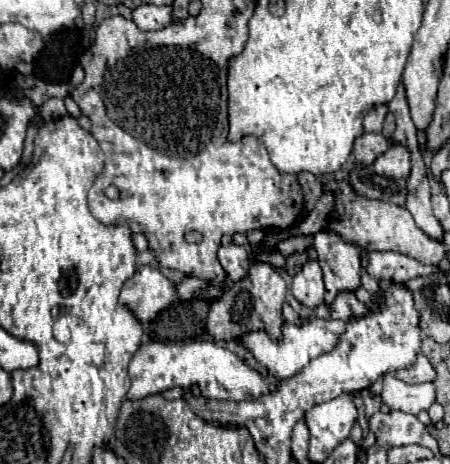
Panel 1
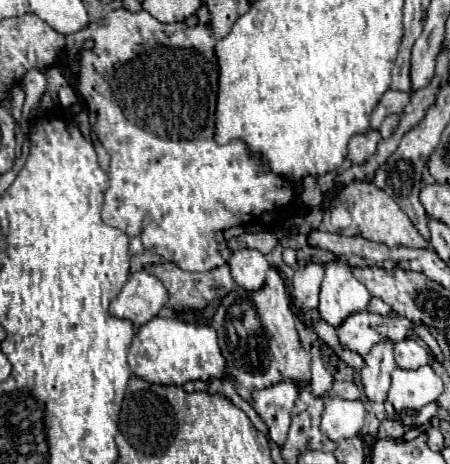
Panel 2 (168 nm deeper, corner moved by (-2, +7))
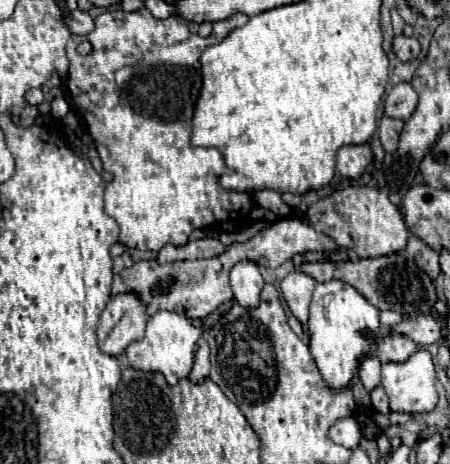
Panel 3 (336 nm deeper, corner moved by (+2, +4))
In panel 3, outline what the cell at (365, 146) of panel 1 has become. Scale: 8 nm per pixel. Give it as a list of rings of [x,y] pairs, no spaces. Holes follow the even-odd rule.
[[[370,144],[342,146],[336,154],[336,168],[344,178],[360,178],[370,162],[372,162]]]

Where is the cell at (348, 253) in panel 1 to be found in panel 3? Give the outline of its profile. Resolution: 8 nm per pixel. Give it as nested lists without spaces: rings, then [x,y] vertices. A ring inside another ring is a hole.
[[[340,280],[316,284],[308,320],[310,354],[330,388],[344,388],[358,372],[358,360],[376,348],[376,340],[362,334],[362,328],[372,328],[372,332],[380,334],[378,314],[380,310],[368,304],[368,300],[364,300],[364,296],[360,296],[360,292],[356,292],[356,288],[352,288],[350,284],[344,284]]]

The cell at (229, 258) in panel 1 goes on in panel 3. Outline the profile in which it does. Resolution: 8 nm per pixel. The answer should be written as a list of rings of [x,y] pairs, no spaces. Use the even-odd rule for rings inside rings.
[[[240,260],[230,270],[230,284],[234,292],[234,300],[246,308],[256,308],[260,302],[260,292],[264,286],[264,280],[258,272],[256,262],[252,260]]]

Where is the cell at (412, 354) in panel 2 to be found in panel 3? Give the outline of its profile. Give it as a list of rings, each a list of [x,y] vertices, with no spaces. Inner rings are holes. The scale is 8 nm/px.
[[[384,336],[380,340],[380,352],[376,352],[376,356],[382,364],[386,364],[386,362],[404,362],[416,350],[418,350],[418,346],[406,336]]]

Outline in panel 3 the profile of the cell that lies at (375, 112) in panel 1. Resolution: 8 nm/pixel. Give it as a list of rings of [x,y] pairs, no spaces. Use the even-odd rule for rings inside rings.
[[[396,84],[384,102],[384,114],[398,120],[408,120],[416,108],[416,92],[410,84]]]

